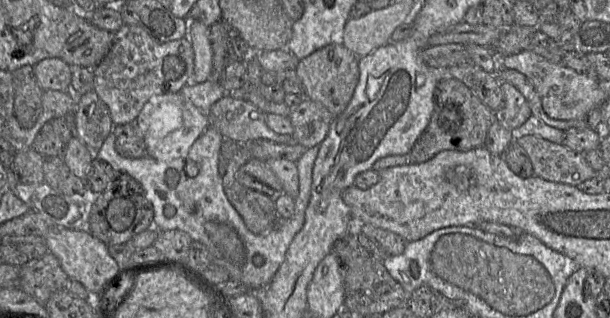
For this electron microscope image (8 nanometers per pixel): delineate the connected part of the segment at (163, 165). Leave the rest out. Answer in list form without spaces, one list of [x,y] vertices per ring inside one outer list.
[[[210,124],[184,157],[159,161],[148,156],[138,159],[121,156],[115,149],[115,135],[111,132],[95,157],[110,164],[116,173],[127,173],[141,184],[154,208],[155,229],[178,229],[188,233],[193,241],[199,241],[207,247],[212,263],[225,268],[231,280],[242,282],[250,292],[262,292],[273,279],[291,242],[304,225],[319,145],[306,149],[296,161],[299,191],[294,199],[293,216],[289,219],[278,218],[277,224],[269,233],[256,235],[247,229],[224,192],[218,169],[224,139],[226,138]]]

